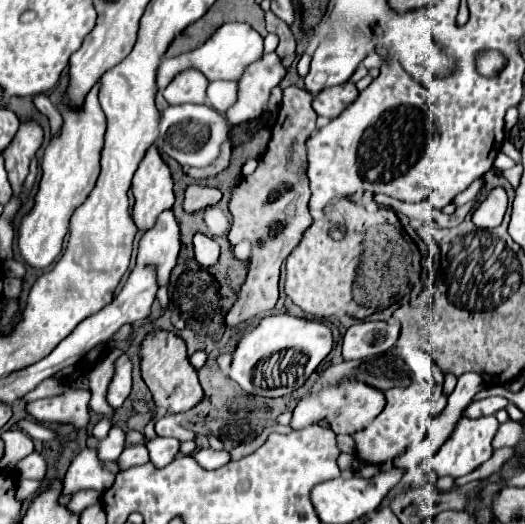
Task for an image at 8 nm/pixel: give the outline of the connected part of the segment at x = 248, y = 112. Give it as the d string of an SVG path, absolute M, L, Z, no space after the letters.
M276 52L262 54L258 62L252 62L244 74L242 80L238 80L238 96L236 102L228 108L226 116L232 126L258 118L266 104L270 90L280 84L280 80L286 76L286 68L282 66Z

